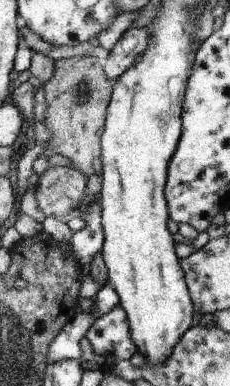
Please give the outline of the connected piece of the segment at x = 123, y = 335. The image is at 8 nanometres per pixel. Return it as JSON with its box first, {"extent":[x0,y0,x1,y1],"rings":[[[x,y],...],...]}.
{"extent":[89,304,137,368],"rings":[[[120,304],[99,316],[89,327],[92,350],[98,356],[104,356],[107,367],[114,368],[118,361],[129,361],[137,352],[129,328],[126,311]]]}

